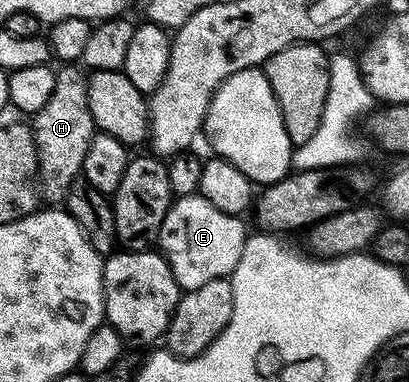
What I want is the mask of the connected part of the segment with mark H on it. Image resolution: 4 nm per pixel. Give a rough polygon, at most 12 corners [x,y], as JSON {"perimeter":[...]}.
{"perimeter":[[56,68],[32,116],[40,198],[64,204],[95,134],[87,75]]}

